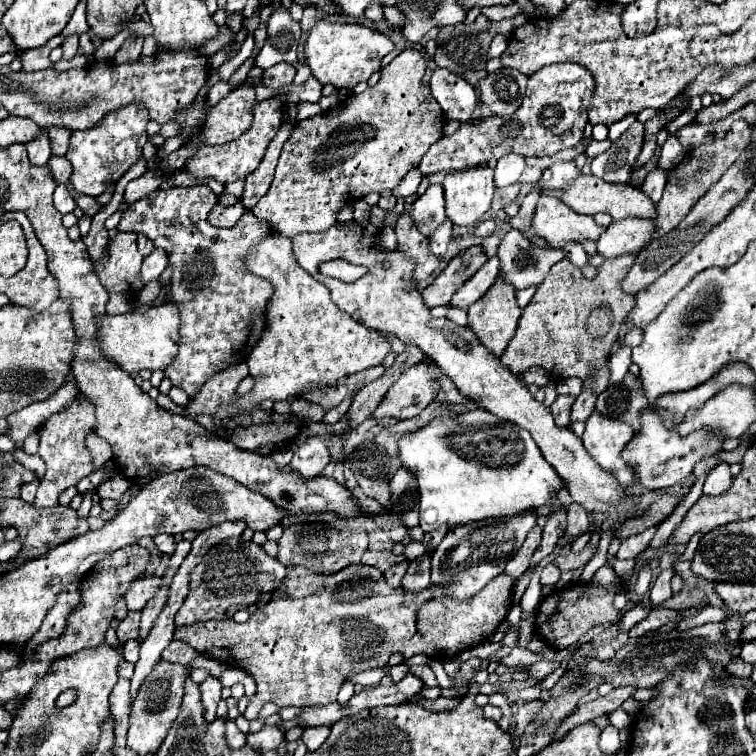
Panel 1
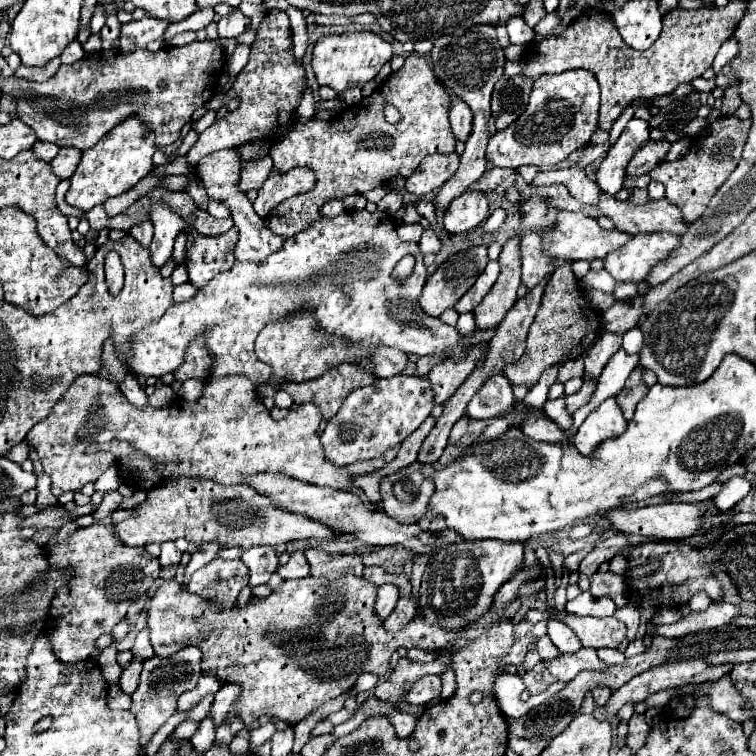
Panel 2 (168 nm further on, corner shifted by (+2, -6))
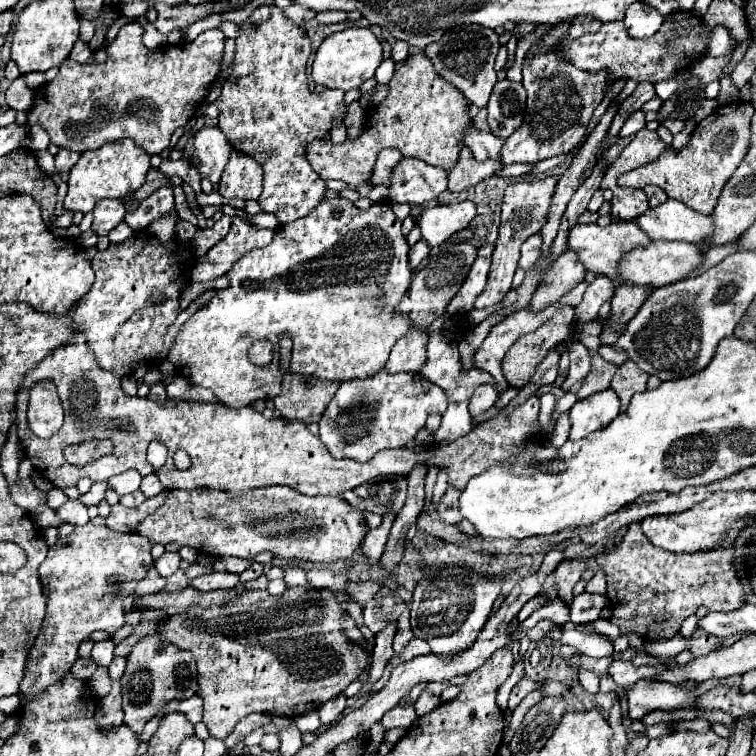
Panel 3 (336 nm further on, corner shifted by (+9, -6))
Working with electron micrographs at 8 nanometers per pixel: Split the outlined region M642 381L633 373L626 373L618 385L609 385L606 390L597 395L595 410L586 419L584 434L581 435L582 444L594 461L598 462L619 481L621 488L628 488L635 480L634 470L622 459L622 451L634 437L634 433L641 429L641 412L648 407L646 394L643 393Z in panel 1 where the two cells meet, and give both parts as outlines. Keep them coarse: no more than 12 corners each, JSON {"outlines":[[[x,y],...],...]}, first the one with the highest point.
{"outlines":[[[626,373],[597,395],[595,410],[641,429],[642,381]],[[594,410],[586,419],[582,444],[628,488],[634,470],[622,451],[634,437],[623,421]]]}

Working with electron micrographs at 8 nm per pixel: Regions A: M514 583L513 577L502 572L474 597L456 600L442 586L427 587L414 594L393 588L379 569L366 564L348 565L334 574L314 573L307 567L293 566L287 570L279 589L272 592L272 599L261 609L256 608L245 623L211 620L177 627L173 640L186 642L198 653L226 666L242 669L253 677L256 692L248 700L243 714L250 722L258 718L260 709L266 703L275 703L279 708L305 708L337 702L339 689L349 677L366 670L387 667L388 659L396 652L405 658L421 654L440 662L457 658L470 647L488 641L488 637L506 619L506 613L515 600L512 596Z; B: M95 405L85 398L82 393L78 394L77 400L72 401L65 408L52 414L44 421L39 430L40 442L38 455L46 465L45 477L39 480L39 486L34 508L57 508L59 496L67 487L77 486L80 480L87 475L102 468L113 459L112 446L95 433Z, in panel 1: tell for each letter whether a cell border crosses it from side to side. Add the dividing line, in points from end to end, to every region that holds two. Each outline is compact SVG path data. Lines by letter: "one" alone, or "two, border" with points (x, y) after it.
A: one
B: two, border (94, 431), (92, 430), (85, 437), (85, 446), (89, 450), (92, 466), (95, 469)

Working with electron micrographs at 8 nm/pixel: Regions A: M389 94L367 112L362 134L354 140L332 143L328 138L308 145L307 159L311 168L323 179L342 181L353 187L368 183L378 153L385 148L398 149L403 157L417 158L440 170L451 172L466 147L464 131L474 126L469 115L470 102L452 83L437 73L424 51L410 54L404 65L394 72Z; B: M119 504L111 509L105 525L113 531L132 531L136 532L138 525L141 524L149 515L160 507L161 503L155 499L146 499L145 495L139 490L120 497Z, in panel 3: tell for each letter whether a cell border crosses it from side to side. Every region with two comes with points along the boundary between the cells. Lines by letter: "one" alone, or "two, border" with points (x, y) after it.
A: one
B: two, border (146, 500), (135, 507), (126, 507), (123, 504), (119, 504)

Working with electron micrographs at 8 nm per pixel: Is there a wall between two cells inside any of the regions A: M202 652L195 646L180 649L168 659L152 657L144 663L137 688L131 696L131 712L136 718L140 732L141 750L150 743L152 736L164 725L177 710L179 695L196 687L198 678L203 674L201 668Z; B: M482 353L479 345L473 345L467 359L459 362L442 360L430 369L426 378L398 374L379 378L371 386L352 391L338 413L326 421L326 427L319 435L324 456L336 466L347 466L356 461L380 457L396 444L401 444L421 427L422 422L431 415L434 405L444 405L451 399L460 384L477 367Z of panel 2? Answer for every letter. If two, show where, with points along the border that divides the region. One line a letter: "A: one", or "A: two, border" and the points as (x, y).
A: one
B: two, border (426, 378), (432, 391), (432, 401), (434, 404)

